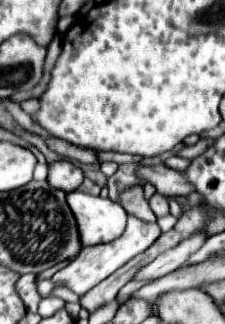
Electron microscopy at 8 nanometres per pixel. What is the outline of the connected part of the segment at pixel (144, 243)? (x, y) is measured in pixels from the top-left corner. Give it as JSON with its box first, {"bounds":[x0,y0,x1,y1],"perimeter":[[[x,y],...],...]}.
{"bounds":[51,216,161,296],"perimeter":[[[129,216],[127,220],[127,230],[123,232],[121,238],[109,242],[109,244],[97,244],[97,246],[87,246],[79,252],[79,256],[69,262],[63,270],[55,272],[51,282],[53,284],[65,284],[69,290],[73,290],[77,296],[87,294],[93,286],[97,286],[101,280],[105,280],[107,276],[111,276],[117,268],[121,268],[123,264],[127,264],[131,258],[135,258],[137,254],[145,252],[157,238],[161,236],[161,230],[157,224],[147,224],[143,220],[137,220],[135,216]]]}

